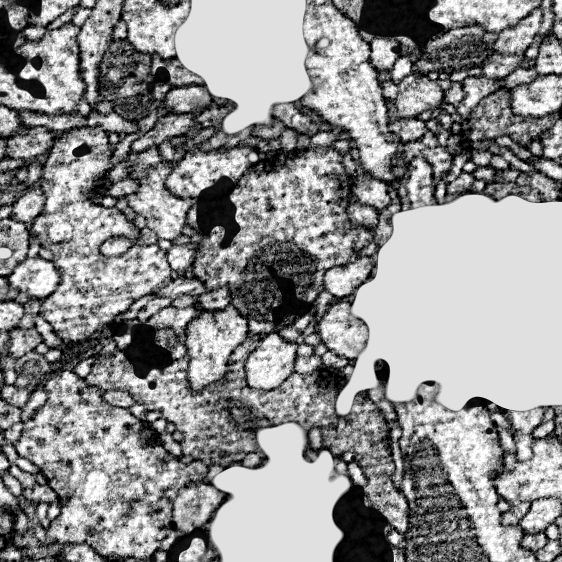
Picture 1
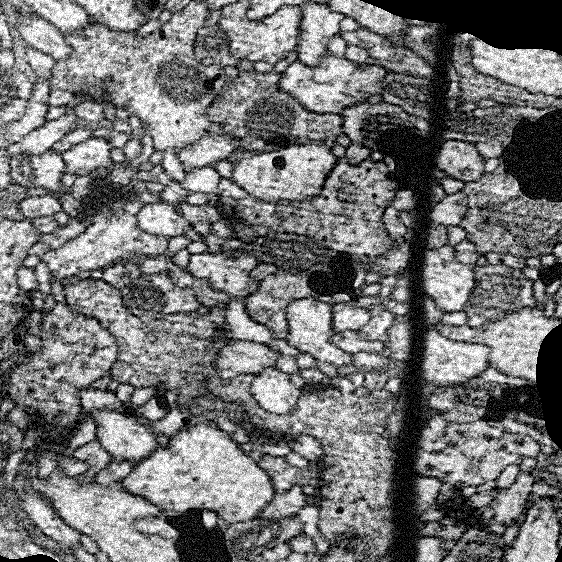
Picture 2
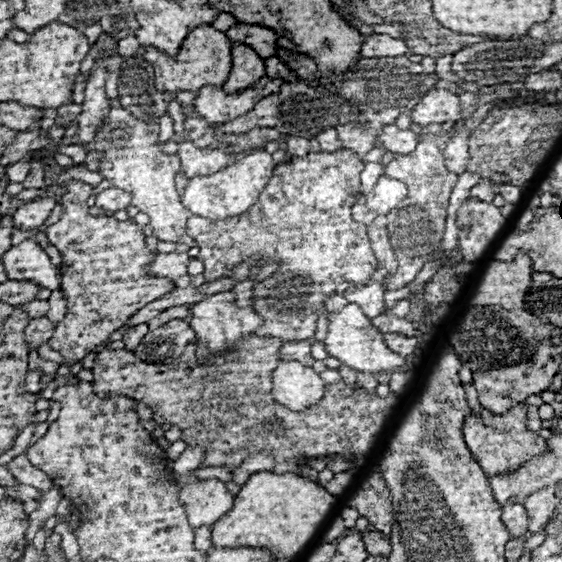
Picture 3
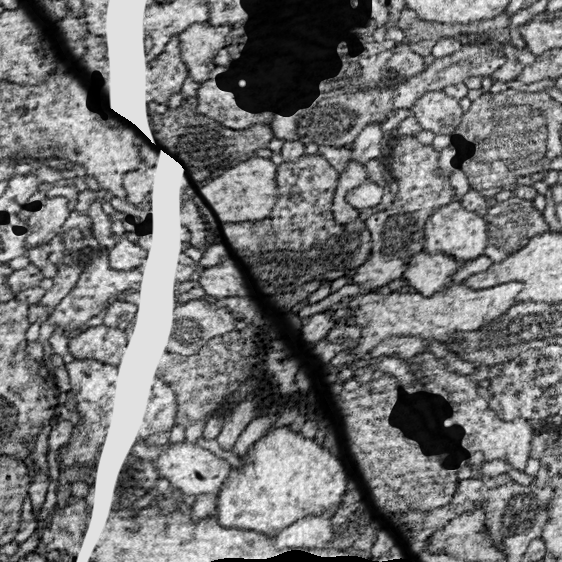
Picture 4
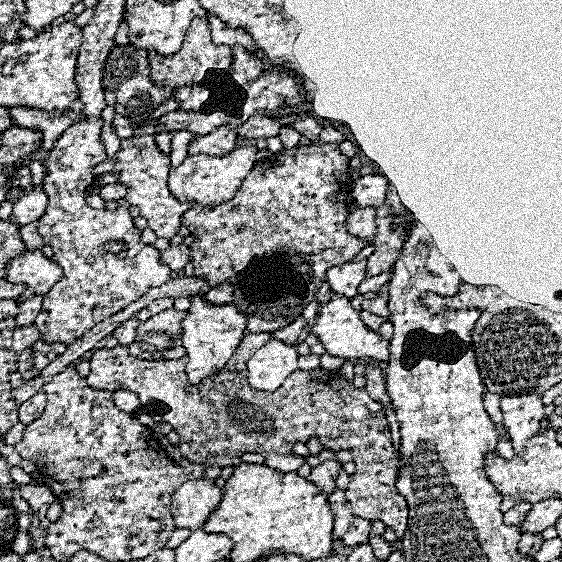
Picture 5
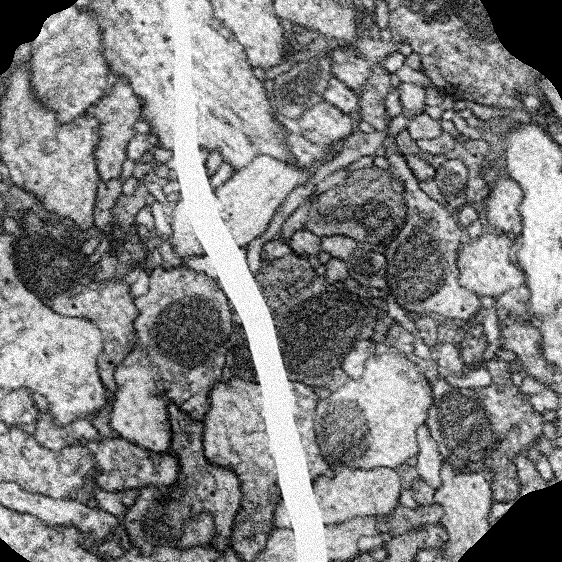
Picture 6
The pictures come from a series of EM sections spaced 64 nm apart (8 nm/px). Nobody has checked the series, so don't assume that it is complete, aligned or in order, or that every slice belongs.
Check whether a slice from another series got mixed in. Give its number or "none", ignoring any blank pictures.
6

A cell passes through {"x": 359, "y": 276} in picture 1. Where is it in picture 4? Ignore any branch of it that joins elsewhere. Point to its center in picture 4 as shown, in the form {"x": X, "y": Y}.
{"x": 314, "y": 328}

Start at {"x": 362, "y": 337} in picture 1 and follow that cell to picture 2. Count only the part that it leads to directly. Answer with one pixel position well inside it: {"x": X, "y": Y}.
{"x": 309, "y": 320}

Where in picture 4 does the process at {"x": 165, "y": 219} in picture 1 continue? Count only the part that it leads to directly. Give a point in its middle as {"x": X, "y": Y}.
{"x": 83, "y": 114}

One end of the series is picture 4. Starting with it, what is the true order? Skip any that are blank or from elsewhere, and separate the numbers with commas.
4, 2, 3, 5, 1

